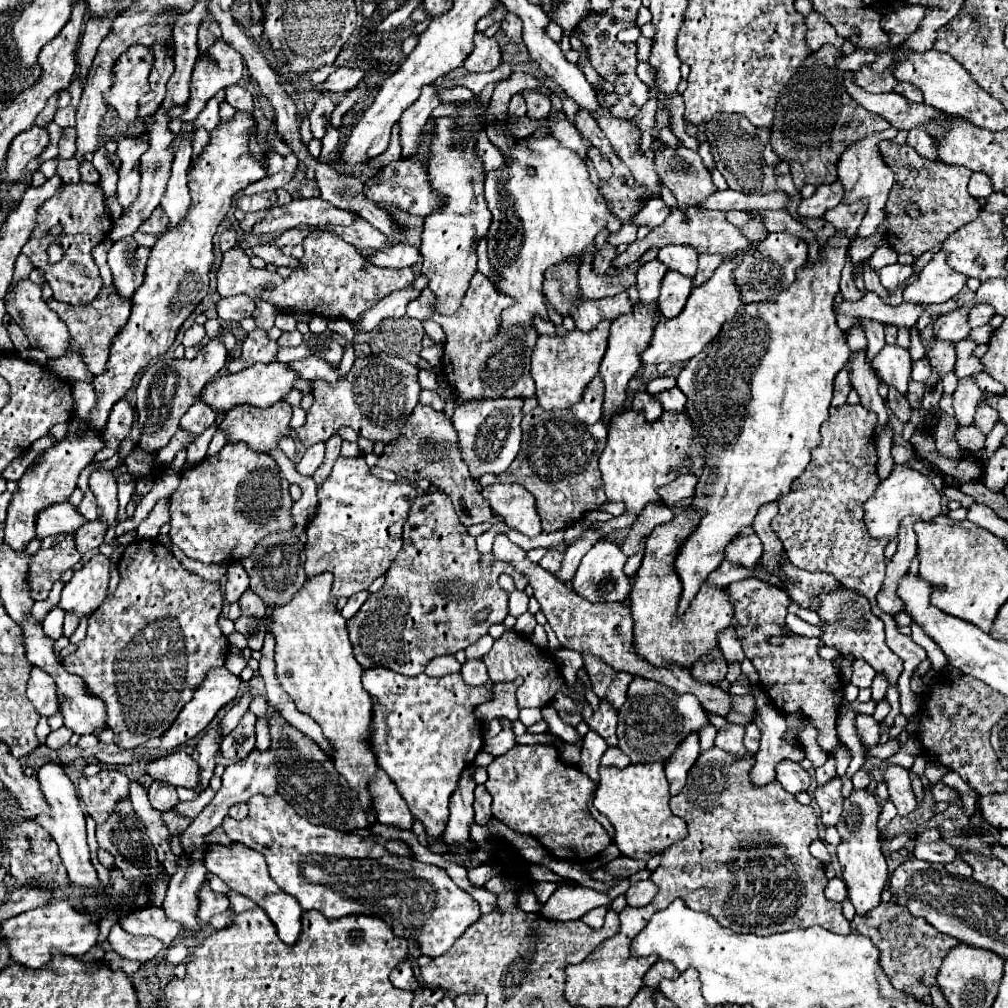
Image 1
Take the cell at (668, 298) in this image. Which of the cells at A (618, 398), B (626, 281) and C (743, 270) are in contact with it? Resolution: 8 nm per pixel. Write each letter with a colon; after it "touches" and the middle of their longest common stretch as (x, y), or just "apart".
A: touches (660, 310)
B: apart
C: apart

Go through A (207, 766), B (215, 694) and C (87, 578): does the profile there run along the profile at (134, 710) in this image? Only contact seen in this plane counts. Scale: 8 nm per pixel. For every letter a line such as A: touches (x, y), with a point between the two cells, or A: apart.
A: apart
B: touches (191, 698)
C: touches (98, 607)

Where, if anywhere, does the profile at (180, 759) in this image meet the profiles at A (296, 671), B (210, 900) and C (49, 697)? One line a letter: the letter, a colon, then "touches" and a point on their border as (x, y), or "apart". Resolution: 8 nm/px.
A: apart
B: apart
C: apart

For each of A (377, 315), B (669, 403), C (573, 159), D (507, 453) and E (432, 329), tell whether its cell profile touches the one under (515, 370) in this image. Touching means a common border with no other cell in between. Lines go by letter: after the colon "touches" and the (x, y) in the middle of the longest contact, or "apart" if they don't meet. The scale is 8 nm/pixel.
A: touches (413, 300)
B: apart
C: touches (507, 308)
D: touches (494, 397)
E: touches (440, 326)

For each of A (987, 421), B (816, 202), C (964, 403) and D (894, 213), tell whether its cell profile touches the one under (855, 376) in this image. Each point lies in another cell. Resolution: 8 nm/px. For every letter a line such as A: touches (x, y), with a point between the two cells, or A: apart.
A: apart
B: apart
C: apart
D: apart

